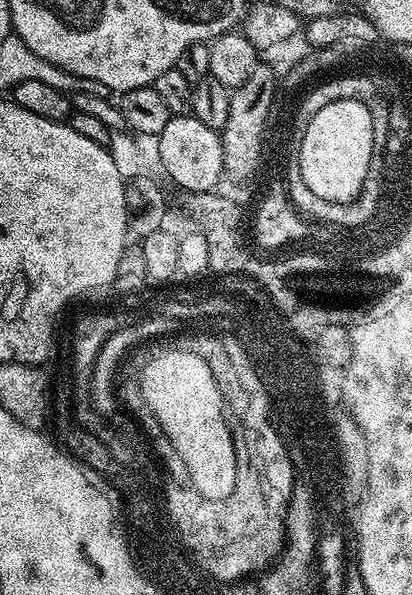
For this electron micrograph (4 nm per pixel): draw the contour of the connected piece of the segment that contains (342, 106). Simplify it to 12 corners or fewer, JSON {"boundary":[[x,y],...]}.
{"boundary":[[322,102],[306,122],[302,179],[349,205],[371,175],[372,115]]}

